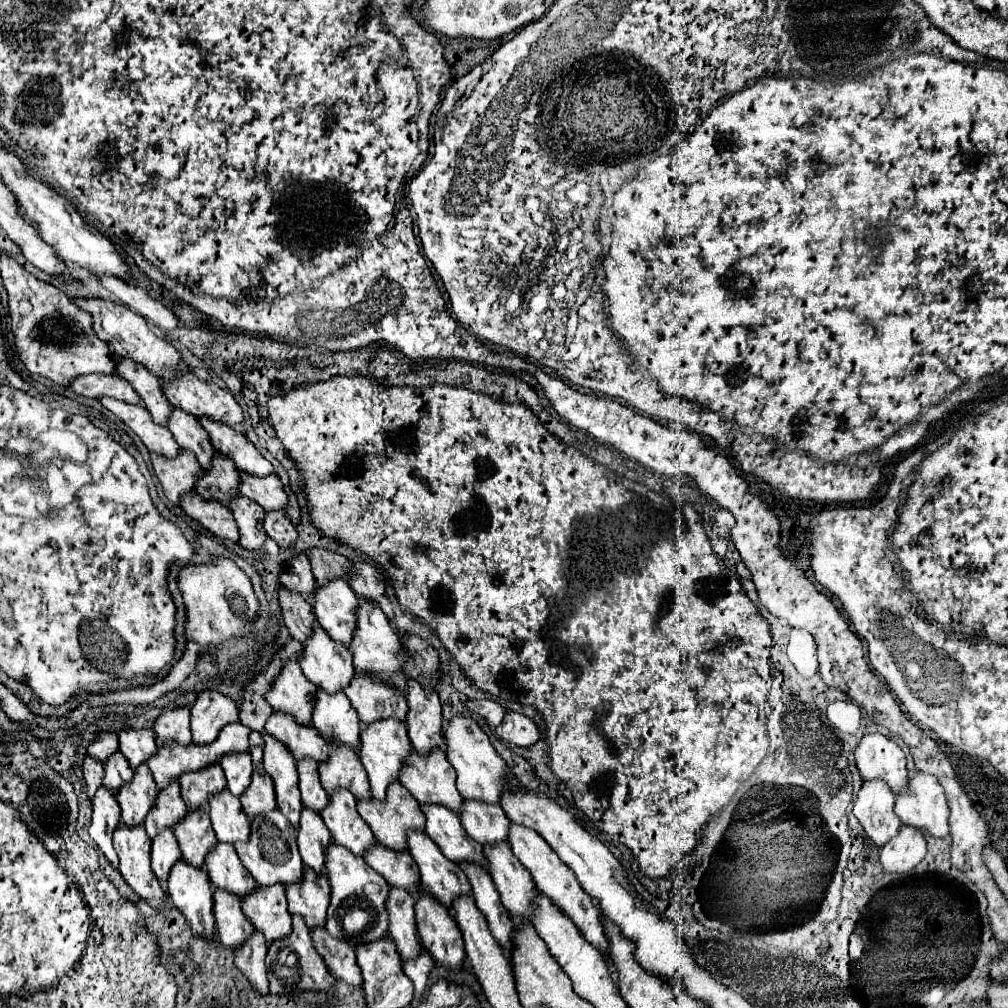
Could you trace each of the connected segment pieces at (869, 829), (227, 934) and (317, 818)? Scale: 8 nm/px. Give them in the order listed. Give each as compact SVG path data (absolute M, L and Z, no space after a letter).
M865 781L853 805L853 815L877 847L883 847L901 829L901 821L893 813L893 805L895 795L883 781Z
M215 889L213 915L217 919L217 935L227 949L239 949L253 935L253 925L243 915L241 901L233 893Z
M303 809L301 821L299 821L299 837L297 837L303 865L313 869L315 873L323 873L325 871L325 849L329 847L329 843L331 843L331 835L321 815L309 809Z

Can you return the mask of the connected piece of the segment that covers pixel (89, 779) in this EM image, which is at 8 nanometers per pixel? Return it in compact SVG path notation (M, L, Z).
M87 757L83 763L83 775L85 775L89 799L93 801L93 793L97 793L103 781L103 765L99 761L93 761L93 757Z

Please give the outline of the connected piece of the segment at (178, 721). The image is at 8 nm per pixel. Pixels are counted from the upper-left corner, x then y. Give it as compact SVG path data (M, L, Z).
M173 709L159 715L155 721L155 735L157 745L189 745L191 743L191 729L189 729L189 709Z

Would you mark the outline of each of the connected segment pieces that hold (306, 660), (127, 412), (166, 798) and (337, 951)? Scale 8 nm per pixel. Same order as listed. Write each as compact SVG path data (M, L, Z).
M321 627L313 629L313 635L303 645L301 669L305 677L327 693L343 691L353 679L353 653L335 643Z
M103 397L99 399L109 411L113 411L127 427L133 429L133 433L145 443L145 447L157 455L165 455L165 457L177 457L177 453L181 451L181 447L177 445L173 433L169 433L167 427L157 425L151 417L149 411L137 405L127 405L119 399L111 399L111 397Z
M171 781L171 785L167 789L159 791L157 803L145 819L145 831L147 831L149 839L157 837L157 833L161 833L161 829L173 829L173 825L177 825L177 821L183 821L187 811L189 809L181 799L177 781Z
M327 929L313 931L313 947L323 957L331 975L353 989L361 989L361 971L357 969L355 949L341 939L333 939Z

